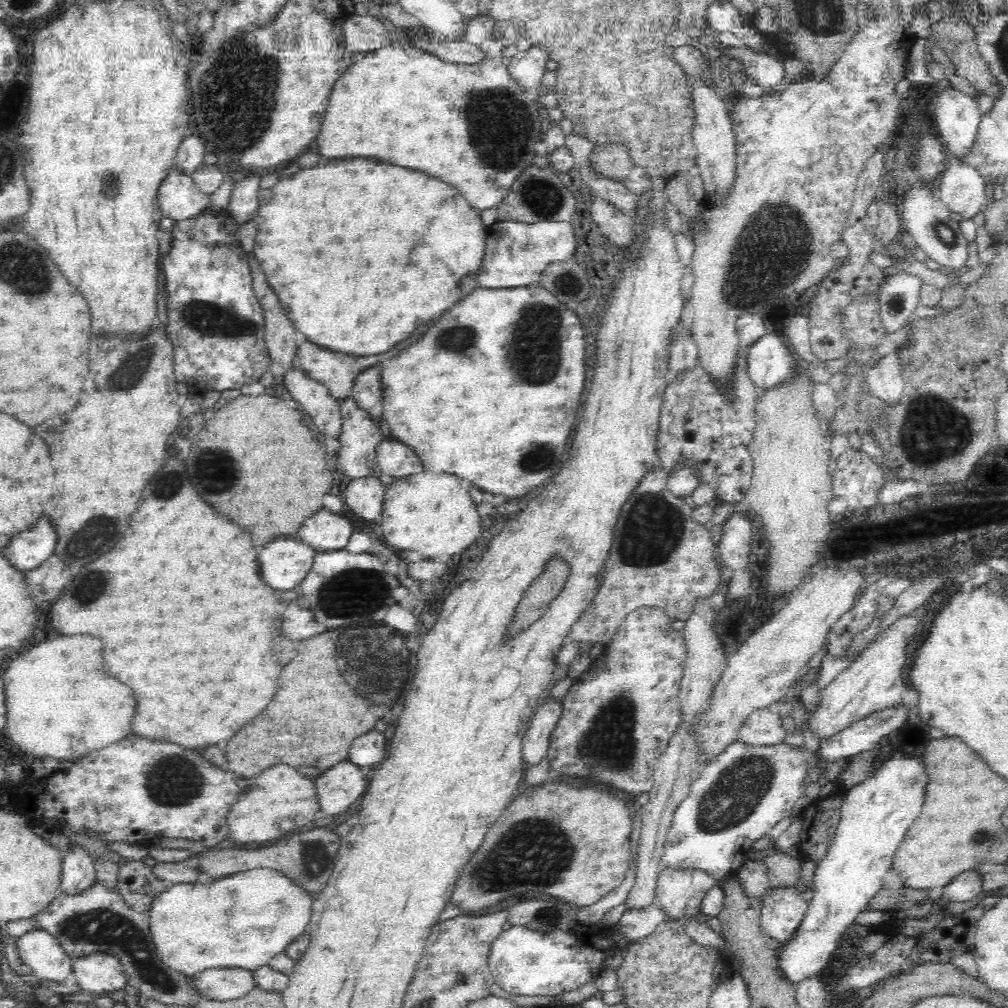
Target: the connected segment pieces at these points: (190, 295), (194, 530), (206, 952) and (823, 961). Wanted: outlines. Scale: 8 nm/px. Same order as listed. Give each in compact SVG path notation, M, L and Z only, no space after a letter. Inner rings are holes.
M228 212L203 213L192 220L176 222L172 251L160 260L159 266L164 270L167 281L167 332L173 348L173 375L177 382L184 382L194 393L208 390L222 392L251 385L258 382L272 363L265 345L265 320L261 301L254 293L252 270L237 232L238 228ZM248 326L252 326L252 332L246 330Z
M163 468L157 472L150 483L142 491L138 502L138 514L132 518L132 536L124 536L116 548L102 556L98 562L92 566L104 574L106 580L106 592L92 604L88 606L88 612L92 614L92 624L88 626L88 632L98 636L102 640L102 658L104 658L104 668L110 676L120 680L122 684L128 684L132 688L134 700L136 700L136 710L130 720L130 730L132 734L148 740L148 742L166 742L174 744L184 750L202 752L208 746L222 740L234 738L248 722L252 722L272 700L276 694L276 680L280 674L280 666L276 662L276 656L272 652L272 628L276 622L276 606L278 606L278 596L274 589L264 584L258 576L258 562L256 562L256 550L250 544L250 532L222 516L218 516L216 510L212 510L208 504L204 504L196 490L190 486L186 472L170 473L164 472Z
M258 868L212 884L168 885L165 891L152 899L146 913L158 958L167 967L194 980L208 969L238 967L254 971L268 965L271 958L282 954L289 944L308 932L314 897L282 872Z
M892 749L885 754L873 776L853 786L846 794L841 818L828 854L815 869L813 898L809 902L806 916L802 920L796 938L784 945L781 953L782 969L794 984L803 978L820 976L825 972L834 950L846 937L848 926L852 924L857 914L865 910L870 898L882 888L883 877L892 868L892 859L898 845L904 840L911 824L921 814L926 788L930 784L929 777L926 756Z

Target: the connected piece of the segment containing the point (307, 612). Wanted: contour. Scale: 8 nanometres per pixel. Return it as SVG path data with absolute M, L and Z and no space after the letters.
M290 600L286 614L282 616L282 630L292 640L306 640L318 634L318 620L310 609L302 608Z

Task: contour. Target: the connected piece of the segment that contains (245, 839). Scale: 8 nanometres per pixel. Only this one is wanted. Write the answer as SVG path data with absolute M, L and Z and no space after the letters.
M278 764L266 768L256 778L248 780L248 788L238 796L226 813L226 845L266 844L276 842L286 832L308 824L318 813L313 780L302 778L290 766Z

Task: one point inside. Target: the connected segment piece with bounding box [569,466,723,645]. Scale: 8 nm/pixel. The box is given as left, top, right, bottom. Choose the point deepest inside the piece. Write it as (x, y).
(661, 558)

